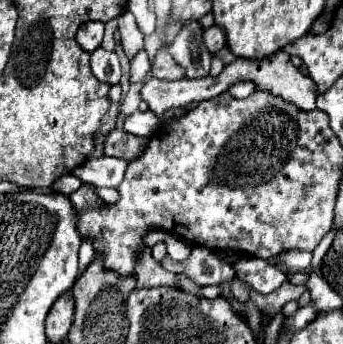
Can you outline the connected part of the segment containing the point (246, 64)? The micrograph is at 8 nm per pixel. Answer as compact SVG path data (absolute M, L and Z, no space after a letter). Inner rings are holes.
M281 49L273 57L265 57L265 59L255 59L255 61L251 61L251 59L235 59L233 63L225 65L223 71L217 77L209 75L209 77L203 77L203 79L195 79L193 81L195 99L199 99L199 101L213 99L213 97L225 93L231 85L235 85L239 81L251 81L251 83L255 83L255 89L267 91L267 93L271 93L275 97L281 97L287 103L293 103L295 107L299 107L301 111L313 111L315 109L315 99L317 99L313 79L303 75L287 57L289 57L289 53Z

